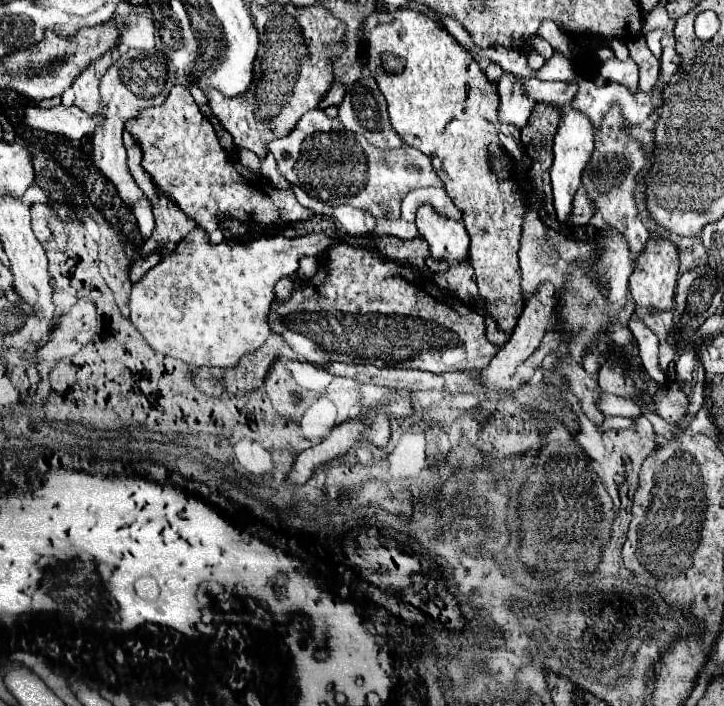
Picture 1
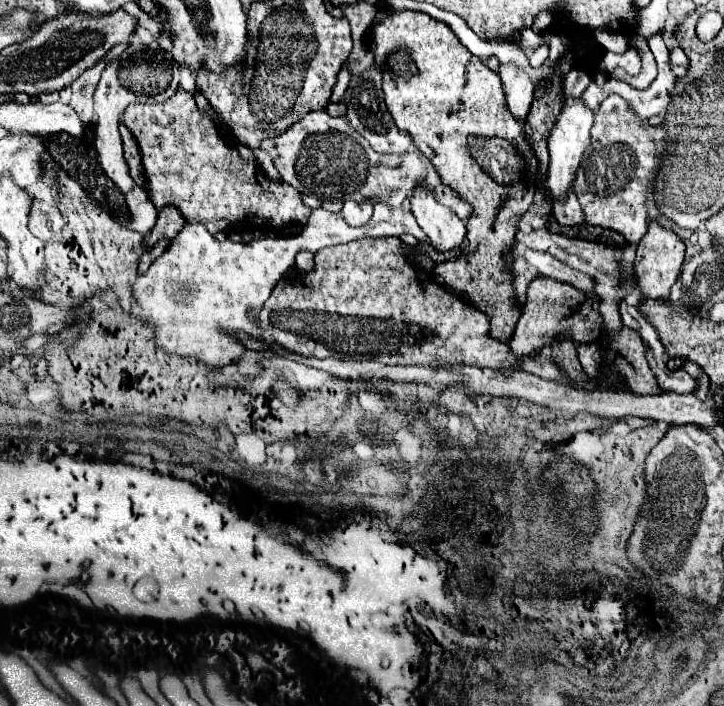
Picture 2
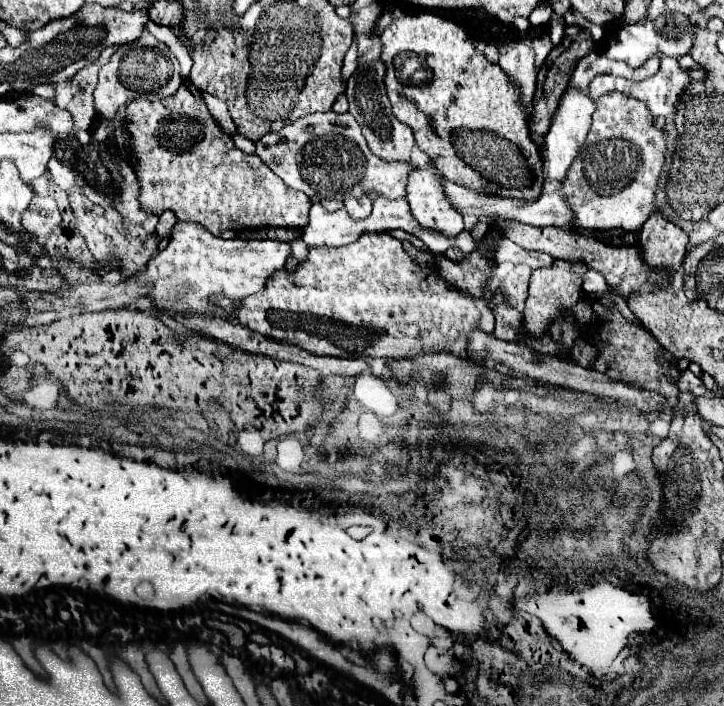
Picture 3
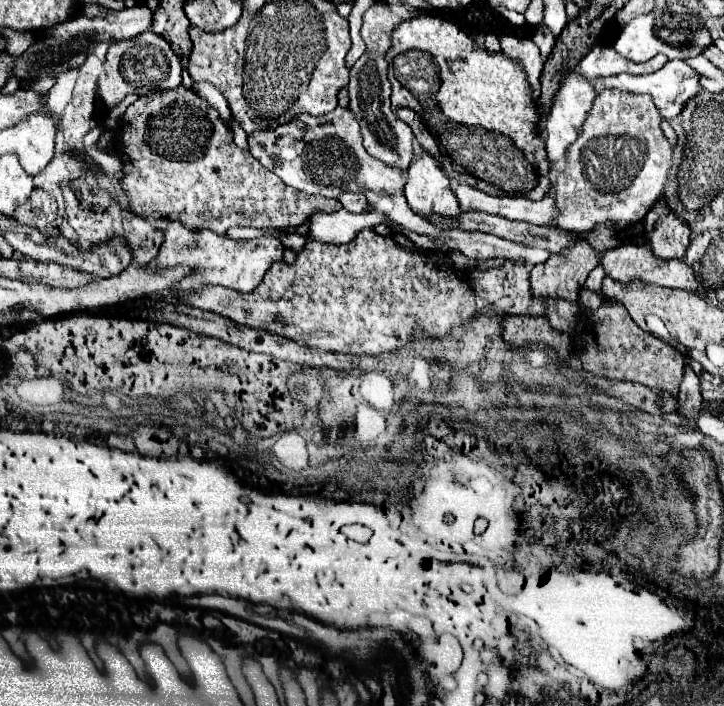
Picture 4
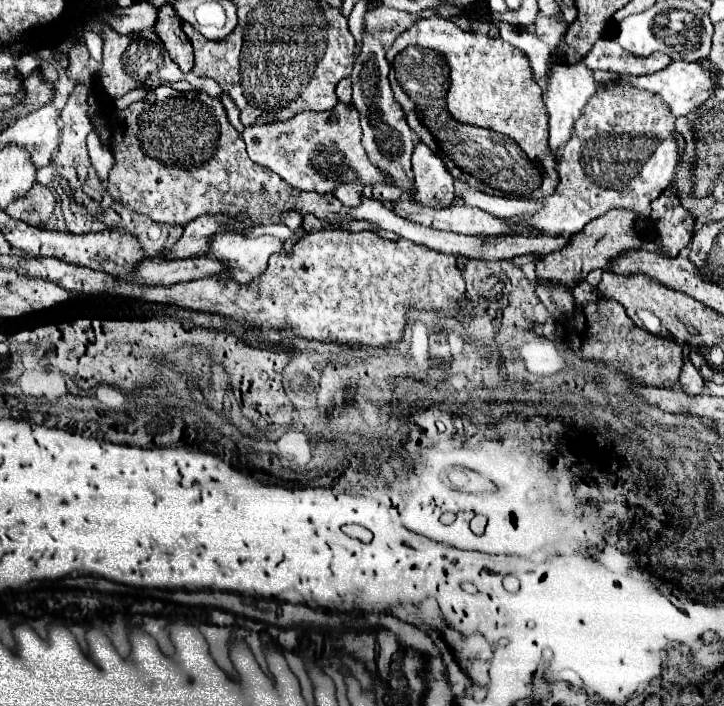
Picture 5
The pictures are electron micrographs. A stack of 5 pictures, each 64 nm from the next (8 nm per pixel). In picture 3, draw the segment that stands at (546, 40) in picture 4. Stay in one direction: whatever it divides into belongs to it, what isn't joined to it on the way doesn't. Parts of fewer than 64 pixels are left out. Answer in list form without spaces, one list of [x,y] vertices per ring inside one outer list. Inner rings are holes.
[[[548,34],[538,36],[538,38],[534,40],[534,44],[532,44],[532,50],[534,50],[534,56],[536,56],[536,68],[540,68],[540,64],[544,64],[548,52],[552,50],[552,44],[550,44]]]

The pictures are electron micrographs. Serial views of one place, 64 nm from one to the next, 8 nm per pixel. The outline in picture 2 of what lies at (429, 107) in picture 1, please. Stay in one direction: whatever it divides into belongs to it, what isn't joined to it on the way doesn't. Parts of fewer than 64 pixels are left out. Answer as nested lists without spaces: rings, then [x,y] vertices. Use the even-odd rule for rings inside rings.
[[[402,10],[402,12],[392,12],[386,18],[372,24],[372,34],[374,34],[374,44],[376,44],[374,62],[382,70],[382,80],[384,80],[382,90],[386,94],[386,106],[394,118],[394,124],[412,136],[412,142],[434,164],[442,182],[448,184],[448,188],[452,188],[462,200],[468,200],[474,208],[466,224],[468,228],[468,236],[466,236],[468,246],[464,248],[466,254],[462,254],[454,262],[450,260],[450,262],[438,264],[432,272],[434,280],[440,286],[448,288],[450,292],[456,292],[456,296],[460,296],[462,300],[468,300],[468,304],[476,304],[476,308],[480,308],[480,312],[484,312],[490,320],[490,336],[494,336],[494,340],[500,340],[500,342],[508,342],[520,318],[520,304],[514,294],[514,274],[512,274],[510,264],[504,260],[504,256],[516,244],[518,220],[528,208],[506,208],[504,206],[506,194],[498,196],[498,192],[505,192],[506,184],[496,184],[496,180],[488,184],[484,180],[488,176],[482,176],[484,172],[480,170],[480,164],[472,160],[470,144],[474,140],[480,140],[480,136],[500,136],[502,140],[518,140],[516,144],[520,152],[528,152],[528,164],[538,164],[528,144],[524,142],[524,130],[520,128],[520,122],[506,108],[506,98],[502,92],[500,76],[488,70],[488,66],[482,64],[478,58],[474,58],[468,52],[468,48],[464,48],[458,42],[458,38],[446,24],[430,18],[424,12]]]

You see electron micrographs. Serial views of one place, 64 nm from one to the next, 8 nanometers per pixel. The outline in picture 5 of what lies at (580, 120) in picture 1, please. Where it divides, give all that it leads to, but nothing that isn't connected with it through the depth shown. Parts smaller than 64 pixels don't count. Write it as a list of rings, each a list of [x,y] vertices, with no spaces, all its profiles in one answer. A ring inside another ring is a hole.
[[[578,62],[574,66],[568,64],[552,64],[548,68],[548,78],[546,78],[546,88],[544,88],[544,104],[550,116],[548,122],[548,132],[550,132],[550,150],[558,154],[560,146],[566,144],[572,138],[572,124],[574,120],[580,118],[580,112],[584,110],[584,104],[588,104],[588,98],[596,92],[596,82],[592,78],[592,70],[584,66],[584,62]]]

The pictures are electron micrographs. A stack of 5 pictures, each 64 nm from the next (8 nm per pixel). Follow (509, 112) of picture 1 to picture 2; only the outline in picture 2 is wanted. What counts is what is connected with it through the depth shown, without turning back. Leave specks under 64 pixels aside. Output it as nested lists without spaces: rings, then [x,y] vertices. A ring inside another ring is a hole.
[[[500,64],[500,80],[502,80],[508,110],[516,120],[524,122],[530,112],[530,104],[534,100],[532,80],[522,70],[508,64]]]

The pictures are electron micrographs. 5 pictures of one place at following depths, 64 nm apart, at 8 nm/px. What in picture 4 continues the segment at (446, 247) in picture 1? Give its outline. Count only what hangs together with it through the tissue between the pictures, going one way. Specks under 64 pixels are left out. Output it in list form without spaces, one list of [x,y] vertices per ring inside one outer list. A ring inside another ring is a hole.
[[[426,152],[422,154],[422,158],[414,158],[412,164],[408,166],[408,182],[404,188],[404,196],[406,196],[412,212],[416,212],[418,216],[422,216],[426,220],[432,214],[436,214],[436,216],[460,216],[460,208],[458,208],[456,196],[450,190],[448,176],[440,168],[440,164]]]

